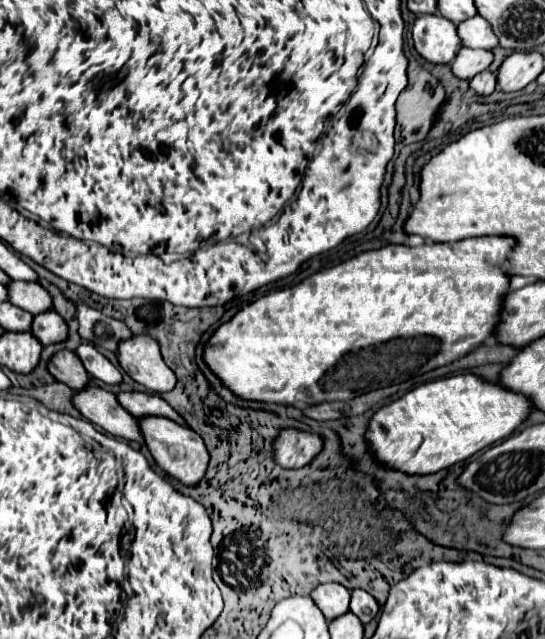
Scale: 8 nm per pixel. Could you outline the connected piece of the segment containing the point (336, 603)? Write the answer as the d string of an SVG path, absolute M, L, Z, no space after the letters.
M325 583L311 591L311 599L321 609L327 621L341 617L349 611L349 591L339 583Z

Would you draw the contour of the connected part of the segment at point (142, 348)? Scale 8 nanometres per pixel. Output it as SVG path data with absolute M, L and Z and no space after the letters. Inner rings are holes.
M133 335L119 341L117 359L121 369L151 393L165 393L175 387L175 375L165 365L159 343L149 335Z

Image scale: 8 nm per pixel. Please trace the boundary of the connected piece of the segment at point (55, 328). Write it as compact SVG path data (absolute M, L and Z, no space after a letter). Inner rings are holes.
M43 311L33 317L31 333L41 341L41 345L53 345L67 339L67 325L55 311Z

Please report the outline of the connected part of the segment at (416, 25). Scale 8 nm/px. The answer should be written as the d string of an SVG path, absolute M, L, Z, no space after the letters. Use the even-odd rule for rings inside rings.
M419 15L413 21L415 51L431 63L451 63L461 47L457 29L441 15Z

